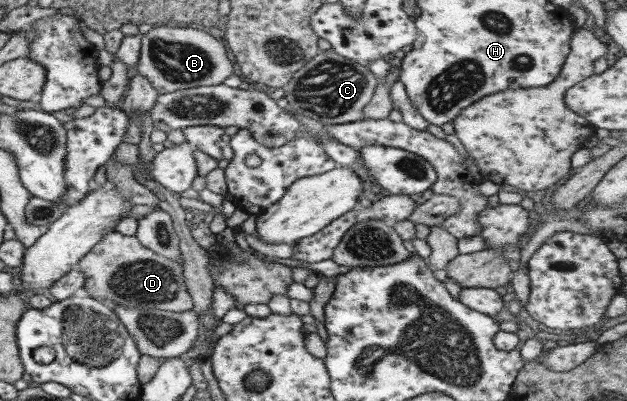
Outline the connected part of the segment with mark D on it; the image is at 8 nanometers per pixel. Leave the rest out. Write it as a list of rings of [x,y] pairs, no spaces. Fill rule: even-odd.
[[[116,231],[104,235],[75,267],[78,267],[85,276],[84,290],[99,301],[110,300],[124,308],[144,308],[150,311],[159,309],[168,312],[184,312],[193,308],[192,298],[186,291],[182,264],[176,260],[169,260],[165,256],[159,256],[153,250],[142,246],[136,235],[127,236]]]

